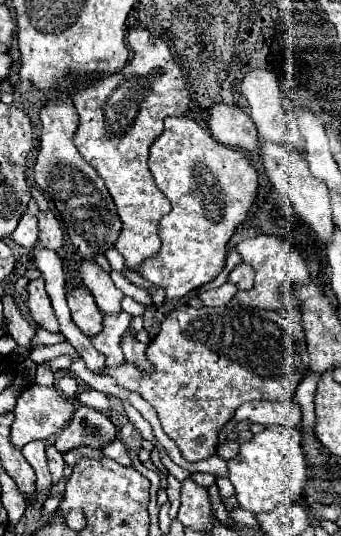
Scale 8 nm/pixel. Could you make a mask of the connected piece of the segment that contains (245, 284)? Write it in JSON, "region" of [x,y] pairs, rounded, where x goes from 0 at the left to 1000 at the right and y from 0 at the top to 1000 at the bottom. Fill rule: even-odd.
{"region":[[[701,489],[666,515],[666,526],[689,530],[701,541],[736,541],[736,522],[742,522],[742,500],[724,496],[718,489]]]}

